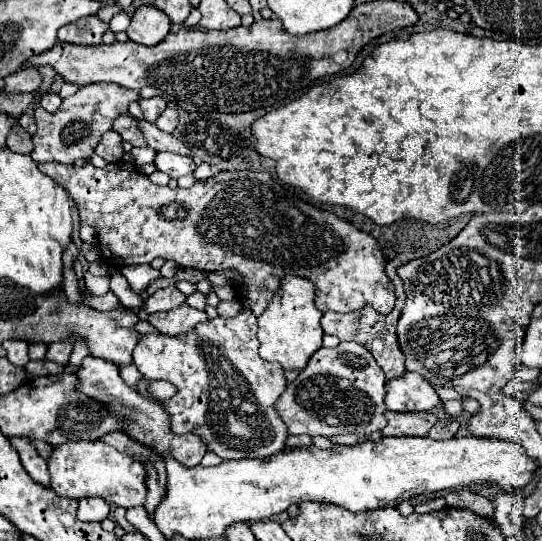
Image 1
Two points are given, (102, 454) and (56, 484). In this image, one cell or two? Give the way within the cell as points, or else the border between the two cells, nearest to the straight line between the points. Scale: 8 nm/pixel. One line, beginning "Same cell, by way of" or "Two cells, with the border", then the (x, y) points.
Same cell, by way of (82, 467)

